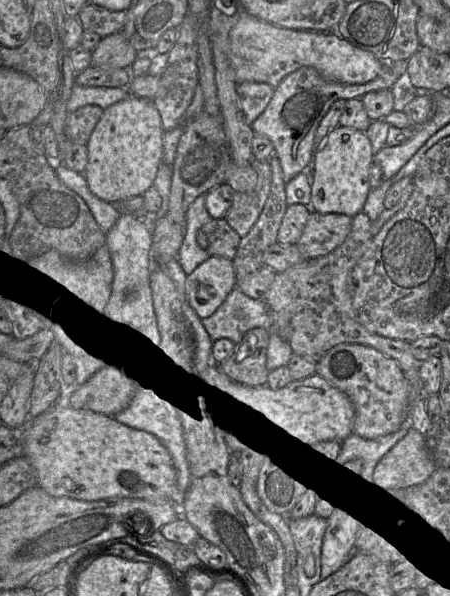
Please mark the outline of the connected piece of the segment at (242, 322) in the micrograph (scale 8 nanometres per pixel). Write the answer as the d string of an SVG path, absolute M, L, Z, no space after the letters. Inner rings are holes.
M236 286L211 316L202 319L202 324L213 341L228 338L235 344L253 328L275 330L265 300L251 298Z

